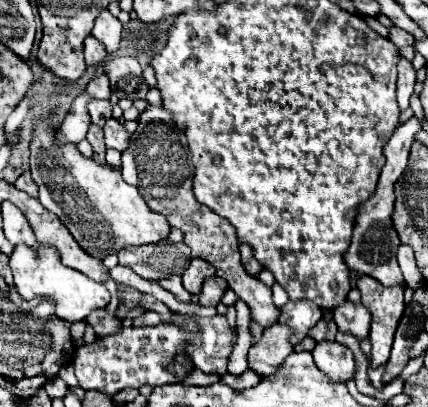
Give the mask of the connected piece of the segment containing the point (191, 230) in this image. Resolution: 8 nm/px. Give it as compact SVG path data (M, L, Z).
M148 106L146 112L140 114L140 120L138 120L138 128L136 132L132 134L132 142L130 142L130 148L122 154L122 178L136 186L142 194L142 198L148 202L148 204L154 204L150 206L152 210L160 212L162 216L166 216L168 224L174 226L174 228L180 228L184 232L184 244L192 250L192 256L194 258L202 258L206 262L210 262L214 268L216 268L216 274L224 280L230 282L230 288L246 302L246 306L250 308L250 318L256 320L256 324L260 326L272 326L278 322L278 316L280 316L280 308L274 306L272 302L272 290L268 286L264 286L260 280L252 278L246 274L242 262L240 262L240 252L238 252L238 238L236 238L236 232L234 228L230 226L230 222L218 214L214 214L212 210L208 210L208 206L200 204L194 194L192 194L192 176L194 176L194 164L190 160L190 150L186 146L186 136L184 132L180 132L176 128L176 124L172 122L172 116L164 110L164 108L154 108L154 106Z

